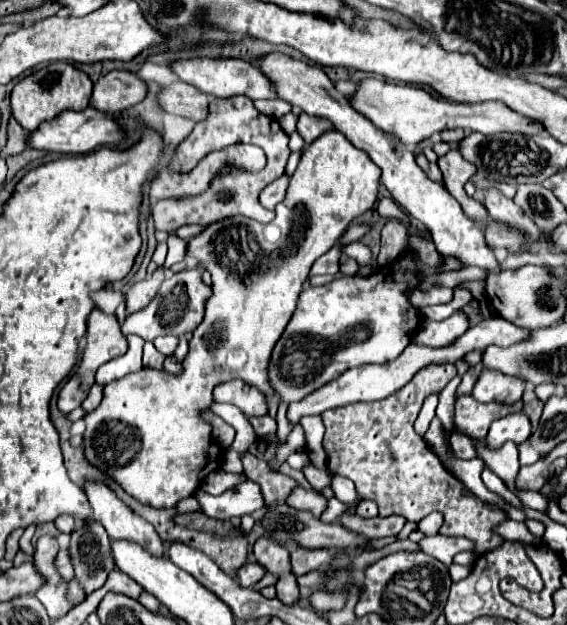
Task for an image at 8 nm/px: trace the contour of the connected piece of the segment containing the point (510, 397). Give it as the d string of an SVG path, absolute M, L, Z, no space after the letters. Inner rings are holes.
M482 371L472 389L472 397L480 403L514 405L516 401L520 401L524 387L524 381L516 377L500 375L498 371Z

